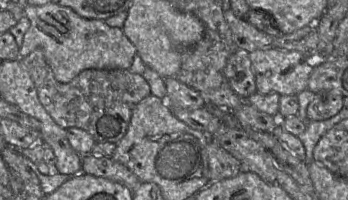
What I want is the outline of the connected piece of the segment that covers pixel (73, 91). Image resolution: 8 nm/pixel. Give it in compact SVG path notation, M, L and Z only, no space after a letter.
M34 50L19 60L35 84L39 101L53 120L64 129L75 127L88 132L96 142L119 143L127 132L135 106L142 99L151 95L147 81L141 75L128 69L87 69L69 83L64 84L55 79L41 50Z

